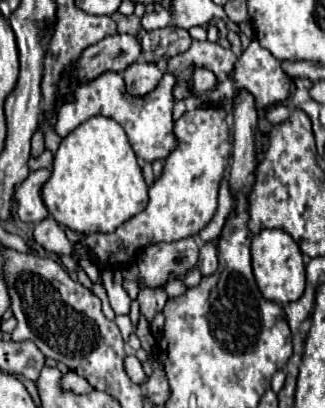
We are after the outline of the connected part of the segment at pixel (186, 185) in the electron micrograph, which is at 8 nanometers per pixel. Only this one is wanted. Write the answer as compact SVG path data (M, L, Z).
M223 98L219 106L187 110L175 122L179 148L165 160L163 174L149 188L147 208L123 222L111 234L89 234L83 238L83 244L95 252L101 264L131 264L143 248L155 242L173 242L195 236L203 226L207 226L217 210L217 192L231 152L227 126L227 104L231 102L233 100Z

